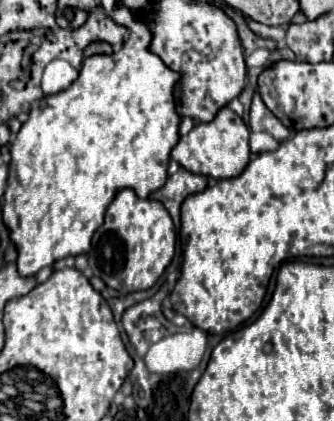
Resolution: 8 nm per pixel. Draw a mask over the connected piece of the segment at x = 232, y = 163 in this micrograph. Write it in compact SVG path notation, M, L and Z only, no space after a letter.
M222 107L210 123L196 123L194 129L178 141L178 145L172 149L172 159L176 159L186 171L198 175L210 175L214 179L238 177L250 161L248 137L250 131L242 117L228 107Z

